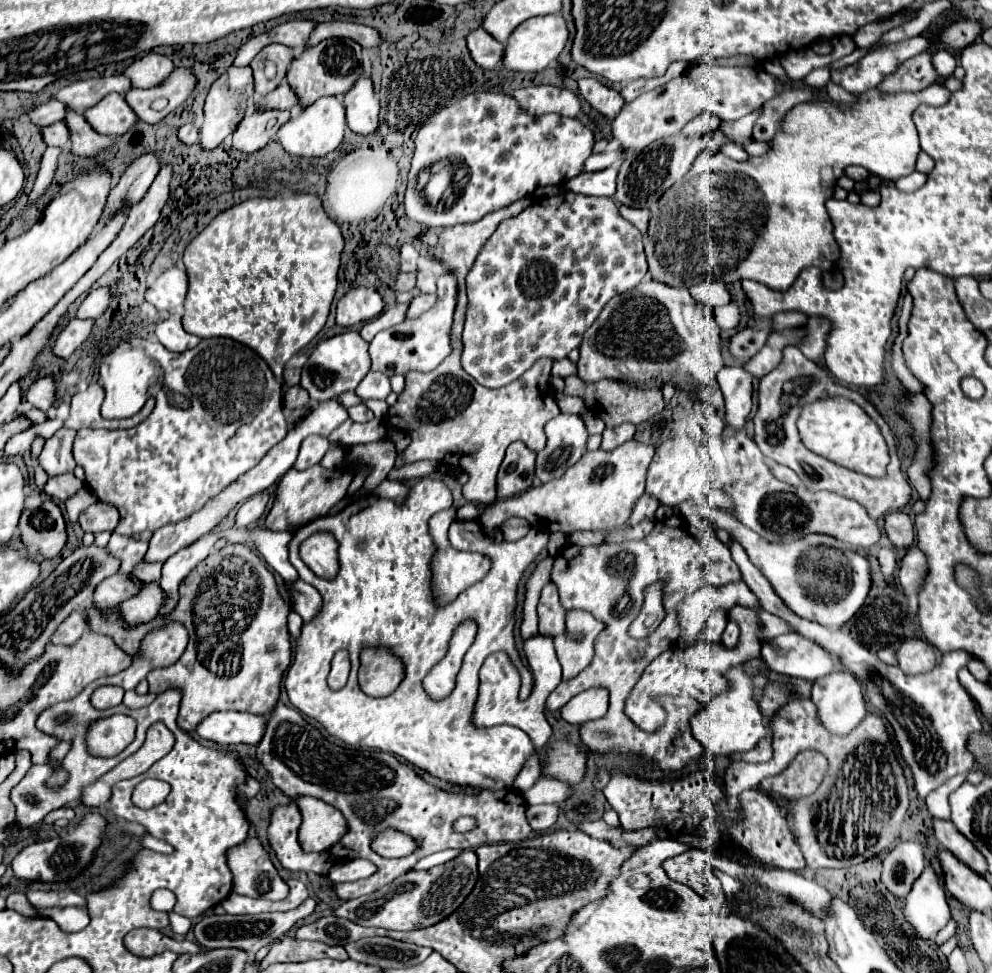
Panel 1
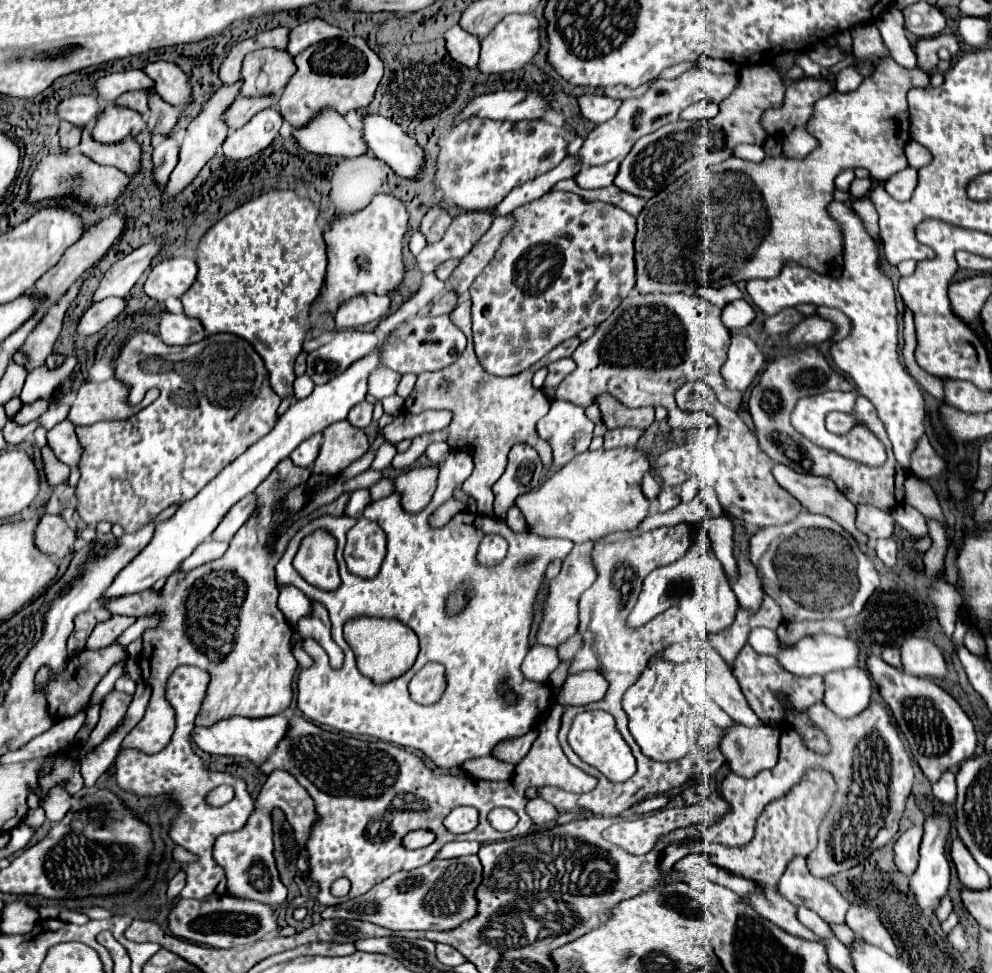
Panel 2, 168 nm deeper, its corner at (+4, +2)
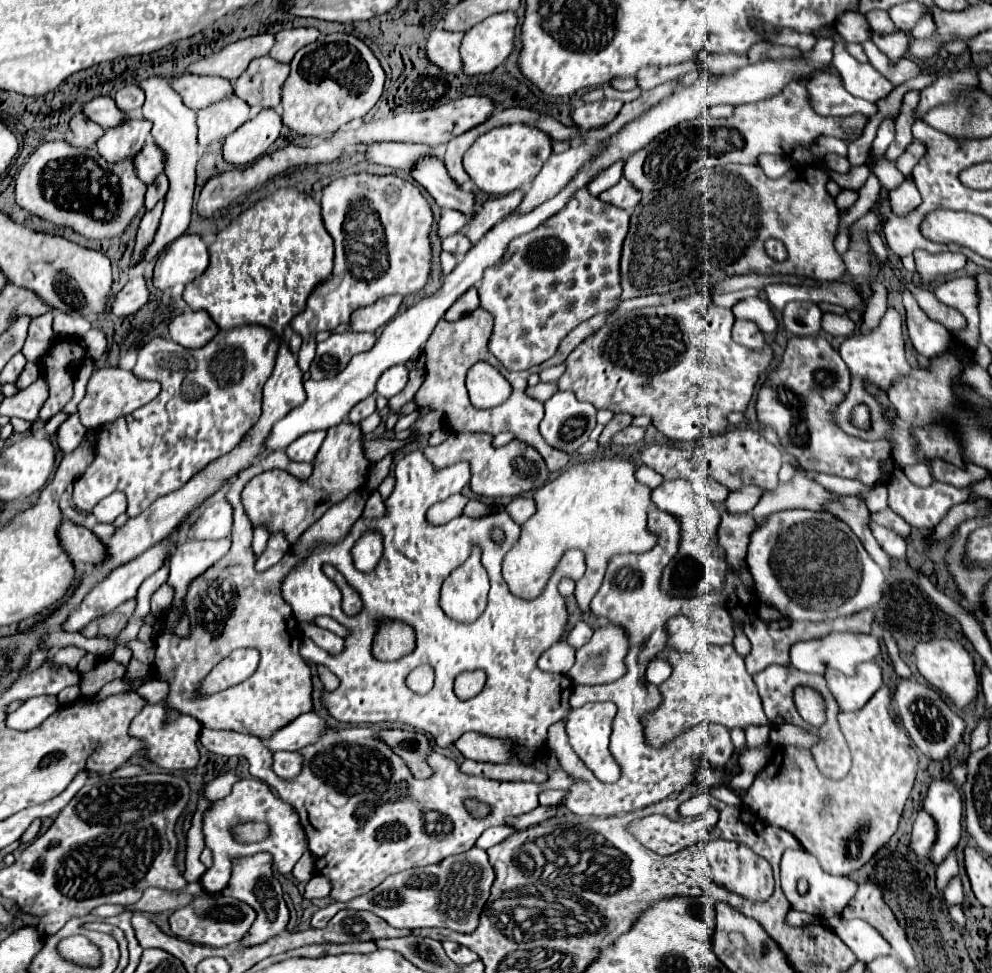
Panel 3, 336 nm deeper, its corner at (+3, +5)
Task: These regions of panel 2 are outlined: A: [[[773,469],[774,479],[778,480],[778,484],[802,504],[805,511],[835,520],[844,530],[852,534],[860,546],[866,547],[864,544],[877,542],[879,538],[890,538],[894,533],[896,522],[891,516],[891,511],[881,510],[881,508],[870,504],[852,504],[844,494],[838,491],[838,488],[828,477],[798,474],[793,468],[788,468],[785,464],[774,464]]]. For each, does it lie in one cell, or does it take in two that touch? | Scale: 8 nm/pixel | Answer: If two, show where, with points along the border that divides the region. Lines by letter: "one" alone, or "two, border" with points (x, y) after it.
A: two, border (857, 505), (855, 524), (870, 542)

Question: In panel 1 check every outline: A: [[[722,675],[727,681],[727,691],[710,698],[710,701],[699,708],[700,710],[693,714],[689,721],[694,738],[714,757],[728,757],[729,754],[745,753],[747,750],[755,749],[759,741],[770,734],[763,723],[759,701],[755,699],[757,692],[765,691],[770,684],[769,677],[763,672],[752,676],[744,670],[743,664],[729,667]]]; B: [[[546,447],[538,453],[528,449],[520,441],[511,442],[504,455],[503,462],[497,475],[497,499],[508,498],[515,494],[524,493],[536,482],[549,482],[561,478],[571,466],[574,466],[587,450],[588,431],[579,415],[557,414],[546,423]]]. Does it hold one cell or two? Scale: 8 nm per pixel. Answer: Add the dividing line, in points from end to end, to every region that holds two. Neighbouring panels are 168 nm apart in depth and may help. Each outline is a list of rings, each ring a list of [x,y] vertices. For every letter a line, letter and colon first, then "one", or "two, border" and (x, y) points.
A: one
B: two, border (537, 453), (534, 460), (533, 475), (536, 481)

